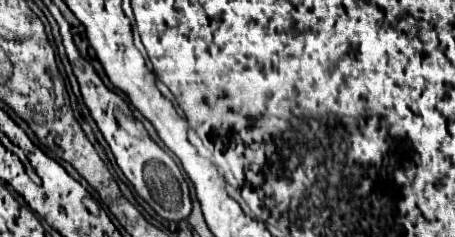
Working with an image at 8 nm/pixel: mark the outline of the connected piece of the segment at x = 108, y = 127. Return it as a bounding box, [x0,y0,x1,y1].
[58,18,190,220]

